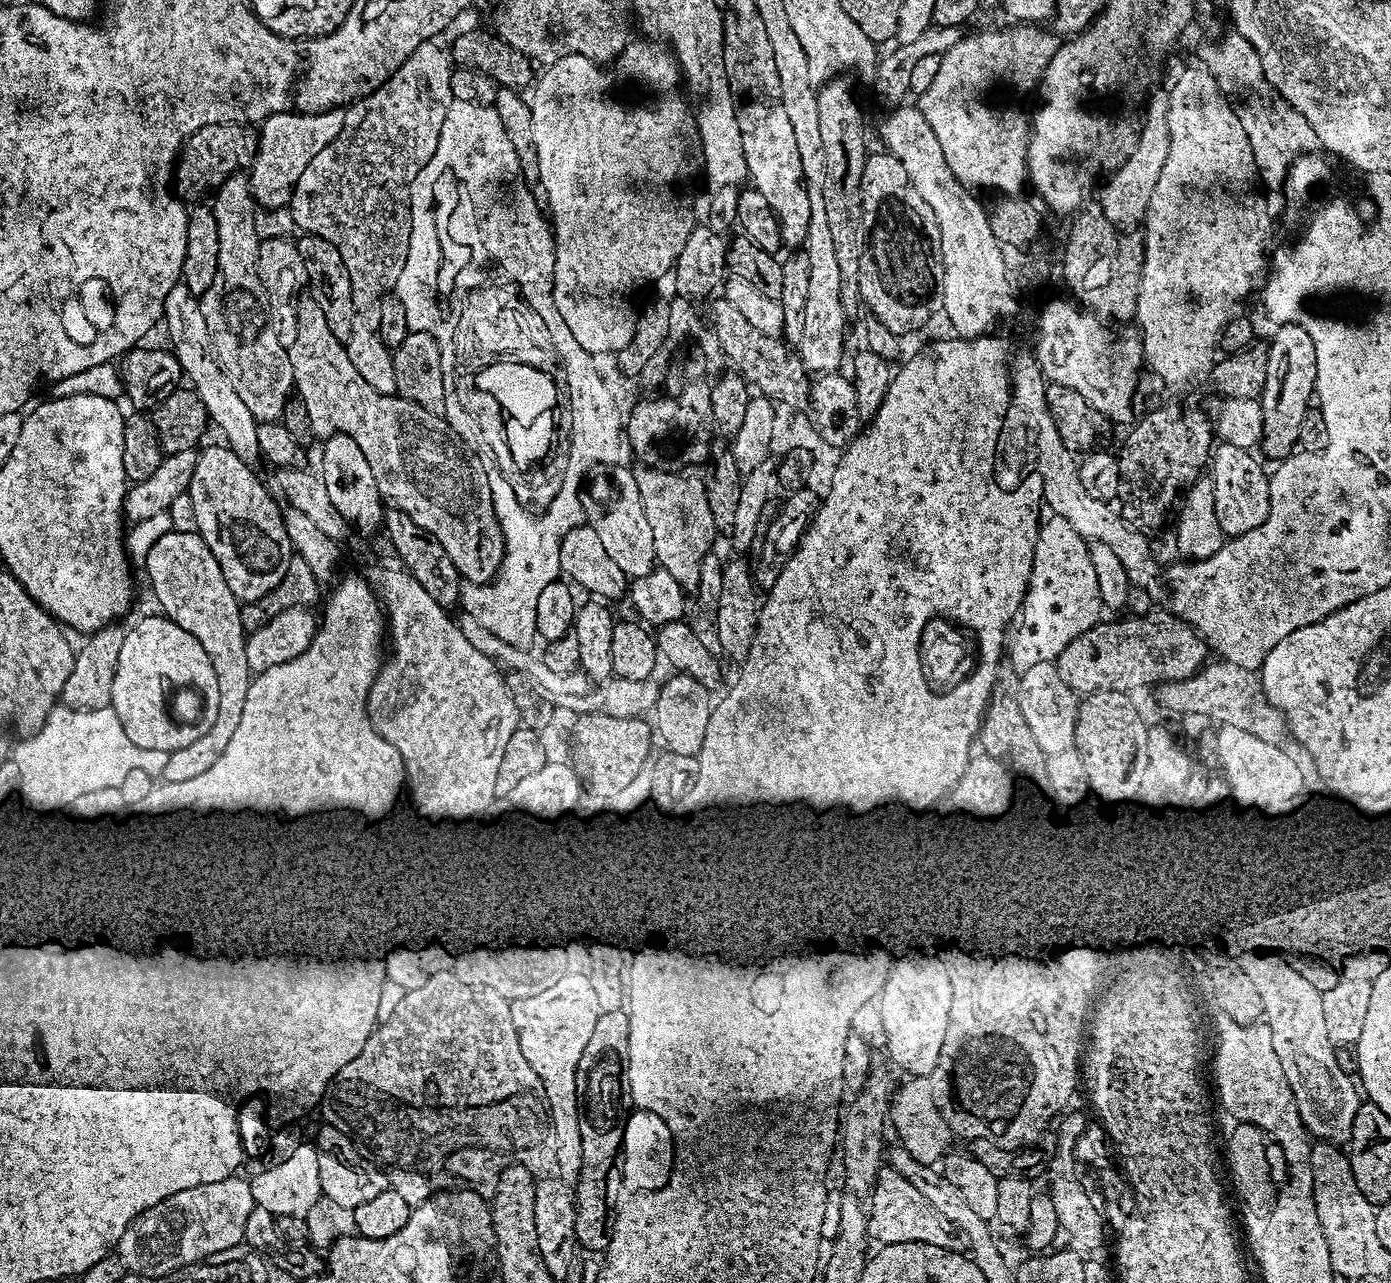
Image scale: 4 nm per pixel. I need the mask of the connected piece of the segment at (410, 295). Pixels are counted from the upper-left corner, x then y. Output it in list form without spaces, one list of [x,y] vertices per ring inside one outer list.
[[[453,102],[446,114],[446,122],[442,122],[442,134],[438,138],[438,150],[434,150],[434,158],[421,170],[420,177],[412,184],[412,225],[410,226],[410,250],[406,254],[405,265],[402,266],[402,278],[398,285],[398,301],[405,314],[412,319],[416,328],[436,328],[436,280],[444,280],[444,272],[476,272],[476,264],[492,264],[492,272],[500,272],[500,280],[516,280],[516,288],[524,290],[524,296],[532,302],[529,309],[537,316],[556,316],[554,298],[552,297],[552,266],[555,256],[554,237],[546,223],[545,213],[536,205],[532,197],[533,189],[526,183],[518,162],[518,154],[514,154],[514,146],[510,146],[510,138],[506,138],[506,130],[502,130],[502,122],[498,118],[495,107],[483,108],[480,104]]]

